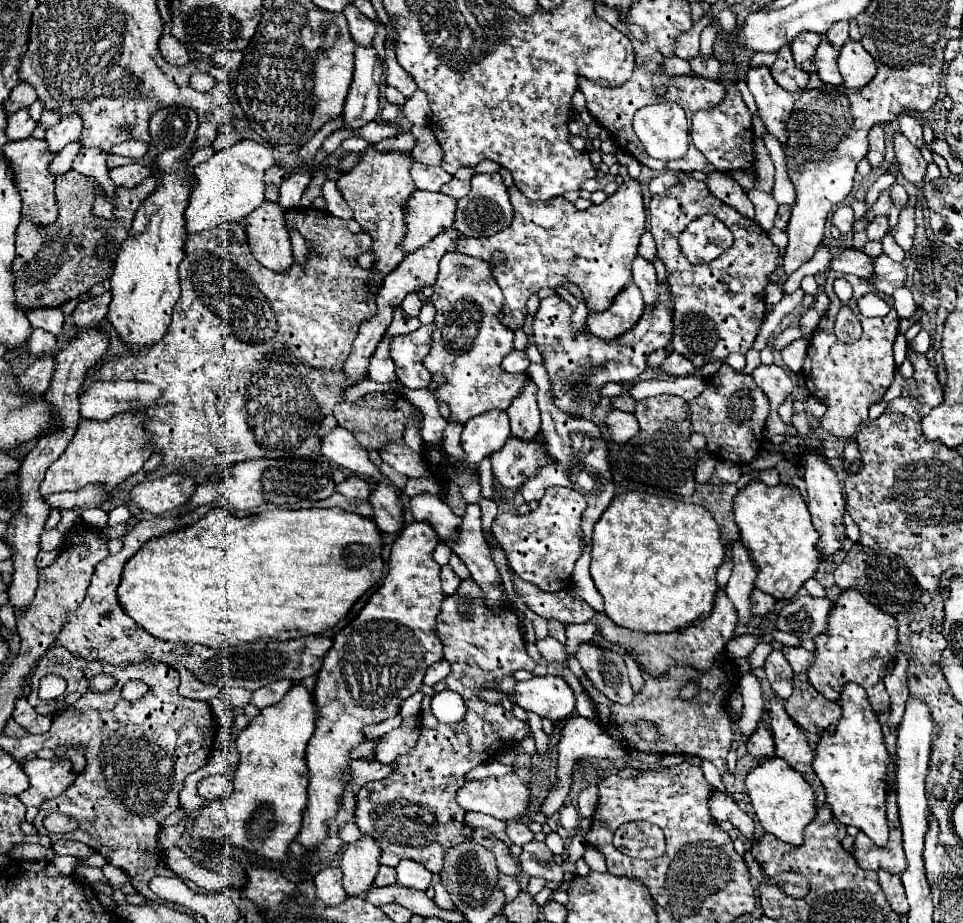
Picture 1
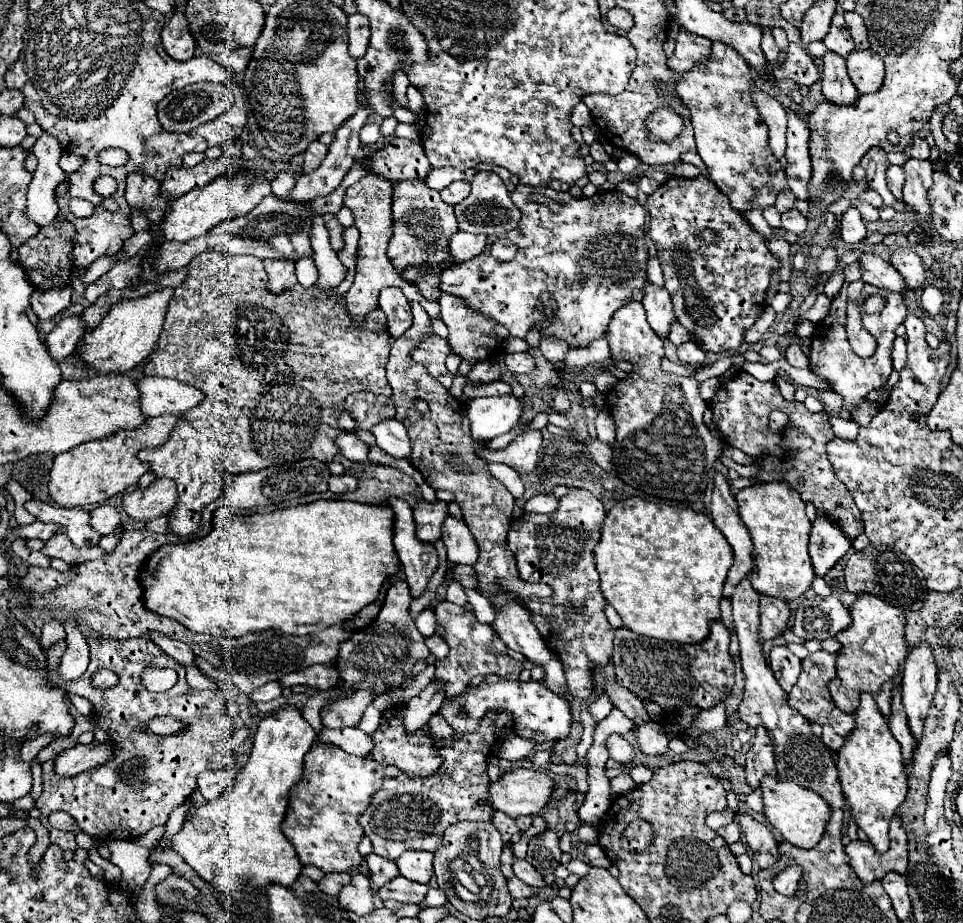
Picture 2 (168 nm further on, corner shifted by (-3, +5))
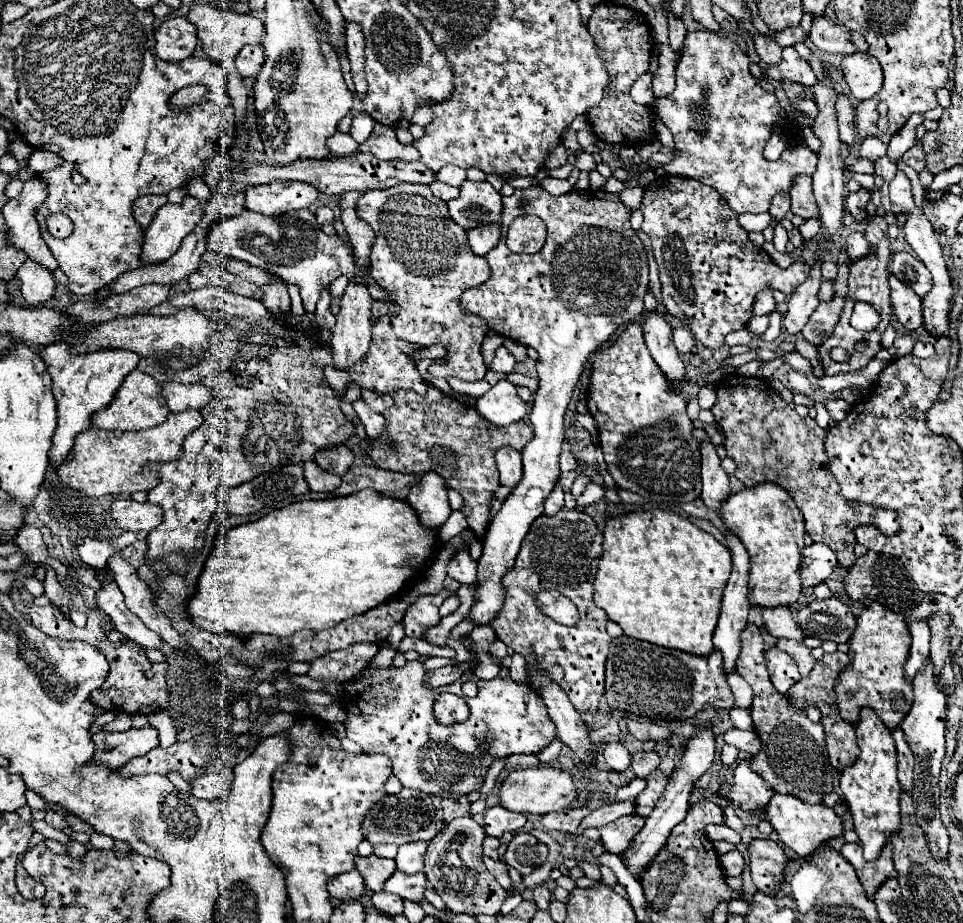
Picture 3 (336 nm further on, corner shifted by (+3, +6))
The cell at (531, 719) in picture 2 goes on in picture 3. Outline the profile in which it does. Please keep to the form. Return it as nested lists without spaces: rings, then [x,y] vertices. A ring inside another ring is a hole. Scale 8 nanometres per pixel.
[[[420,660],[406,662],[402,668],[390,666],[388,670],[370,672],[364,668],[354,680],[348,680],[344,684],[344,706],[348,710],[348,718],[344,724],[348,724],[348,738],[362,746],[364,752],[380,752],[386,754],[392,760],[394,776],[402,782],[406,788],[422,790],[426,794],[436,796],[458,796],[462,792],[472,792],[480,788],[490,764],[494,758],[510,756],[510,754],[538,754],[542,748],[546,748],[556,738],[556,724],[546,712],[546,704],[538,696],[530,684],[516,684],[512,678],[494,678],[494,680],[478,680],[472,672],[466,672],[460,680],[454,684],[448,684],[444,688],[424,688],[424,666]],[[466,680],[474,680],[478,684],[478,696],[468,698],[462,694],[460,686]],[[442,692],[452,692],[470,708],[470,718],[462,724],[454,726],[442,726],[436,722],[432,706],[434,700]]]

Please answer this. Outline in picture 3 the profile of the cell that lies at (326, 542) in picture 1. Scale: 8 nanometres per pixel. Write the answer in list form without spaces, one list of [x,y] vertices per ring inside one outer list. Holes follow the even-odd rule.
[[[360,490],[356,494],[350,496],[342,496],[342,498],[328,498],[328,500],[302,500],[302,502],[294,502],[286,508],[274,510],[266,516],[262,516],[256,522],[248,522],[248,524],[240,524],[236,528],[226,530],[225,534],[218,534],[214,548],[210,550],[202,574],[198,576],[196,582],[196,592],[194,596],[190,596],[186,600],[186,614],[190,616],[190,622],[194,628],[202,628],[206,632],[232,632],[236,636],[244,636],[244,634],[262,633],[274,634],[274,636],[292,636],[298,630],[324,630],[324,628],[332,628],[338,622],[352,618],[356,614],[362,614],[370,608],[376,608],[378,604],[386,602],[390,596],[398,596],[404,588],[404,584],[410,580],[412,576],[412,568],[426,564],[432,558],[434,552],[434,538],[436,538],[436,530],[426,530],[418,524],[418,518],[414,516],[414,510],[402,502],[402,500],[394,500],[382,494],[376,494],[374,490]]]

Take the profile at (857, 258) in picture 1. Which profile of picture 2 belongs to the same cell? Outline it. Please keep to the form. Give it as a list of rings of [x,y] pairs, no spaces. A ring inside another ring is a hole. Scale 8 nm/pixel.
[[[866,253],[858,263],[860,263],[860,269],[862,269],[862,279],[866,283],[876,285],[880,289],[900,293],[900,295],[904,295],[908,291],[900,273],[896,273],[896,269],[892,269],[892,265],[888,261],[884,261],[882,257]]]

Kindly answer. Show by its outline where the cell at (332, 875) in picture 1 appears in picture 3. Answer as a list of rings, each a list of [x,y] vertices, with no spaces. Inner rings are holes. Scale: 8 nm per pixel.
[[[358,870],[338,874],[328,882],[328,892],[334,898],[360,898],[364,894],[364,880]]]

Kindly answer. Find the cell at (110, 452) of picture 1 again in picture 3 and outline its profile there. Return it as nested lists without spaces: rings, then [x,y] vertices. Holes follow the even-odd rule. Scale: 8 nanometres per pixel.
[[[198,410],[170,412],[166,422],[138,432],[120,430],[84,430],[76,440],[70,458],[60,464],[58,482],[62,488],[84,494],[88,498],[102,494],[132,494],[138,490],[150,490],[158,484],[158,476],[146,468],[148,460],[170,462],[180,456],[184,438],[202,424],[202,414]]]

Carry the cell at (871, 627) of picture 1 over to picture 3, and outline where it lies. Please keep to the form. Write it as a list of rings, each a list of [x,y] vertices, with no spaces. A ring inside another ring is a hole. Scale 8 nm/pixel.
[[[872,602],[858,616],[854,636],[848,640],[848,646],[850,664],[840,672],[838,684],[834,686],[840,716],[846,722],[856,724],[860,708],[868,706],[878,714],[886,728],[896,728],[914,700],[912,684],[906,684],[906,678],[902,678],[902,664],[910,650],[910,632],[906,626],[906,618],[884,608],[878,602]]]

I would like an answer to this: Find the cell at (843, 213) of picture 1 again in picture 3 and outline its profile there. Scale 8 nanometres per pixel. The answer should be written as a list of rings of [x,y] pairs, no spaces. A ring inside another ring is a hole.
[[[852,232],[846,236],[846,252],[852,260],[858,260],[862,258],[866,252],[870,252],[870,244],[866,244],[866,238],[864,234],[860,232]]]

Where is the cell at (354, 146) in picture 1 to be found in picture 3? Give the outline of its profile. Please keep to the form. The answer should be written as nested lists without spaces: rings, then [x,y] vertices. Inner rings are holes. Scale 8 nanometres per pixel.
[[[364,112],[362,114],[356,114],[354,116],[354,120],[352,120],[352,128],[350,128],[350,136],[358,142],[358,144],[362,144],[362,142],[366,142],[368,140],[368,136],[370,136],[370,132],[372,132],[372,128],[374,128],[374,120],[370,120],[370,116],[366,116]]]

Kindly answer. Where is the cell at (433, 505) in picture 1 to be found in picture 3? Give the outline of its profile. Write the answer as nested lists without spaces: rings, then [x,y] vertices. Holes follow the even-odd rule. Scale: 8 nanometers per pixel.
[[[468,548],[456,550],[456,554],[448,560],[448,576],[458,580],[460,584],[472,584],[478,574],[478,562],[472,560]]]

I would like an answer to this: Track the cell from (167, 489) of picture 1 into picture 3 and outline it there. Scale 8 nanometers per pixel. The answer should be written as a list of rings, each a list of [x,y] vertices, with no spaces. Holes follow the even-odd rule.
[[[120,498],[110,508],[112,518],[122,530],[154,530],[162,520],[162,508],[150,502],[134,502],[130,498]]]

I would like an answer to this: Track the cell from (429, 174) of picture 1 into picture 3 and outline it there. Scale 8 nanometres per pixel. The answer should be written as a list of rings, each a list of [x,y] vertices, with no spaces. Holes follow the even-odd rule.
[[[446,164],[442,170],[436,172],[436,180],[446,182],[450,186],[460,186],[466,180],[466,170],[454,166],[454,164]]]

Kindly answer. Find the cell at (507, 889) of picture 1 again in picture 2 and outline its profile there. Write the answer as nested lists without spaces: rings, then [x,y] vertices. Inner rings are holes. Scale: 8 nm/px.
[[[504,843],[502,857],[500,857],[500,869],[502,869],[502,873],[504,873],[506,879],[514,875],[512,873],[512,861],[514,861],[514,857],[512,857],[512,845],[510,843]]]

